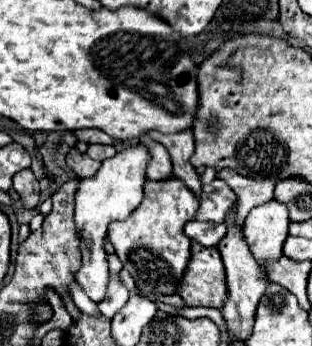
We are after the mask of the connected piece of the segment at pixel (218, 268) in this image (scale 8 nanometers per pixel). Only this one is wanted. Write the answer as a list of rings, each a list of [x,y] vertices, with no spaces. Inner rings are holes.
[[[193,243],[191,263],[185,271],[179,295],[189,307],[215,307],[225,305],[225,269],[217,247],[203,247]]]

